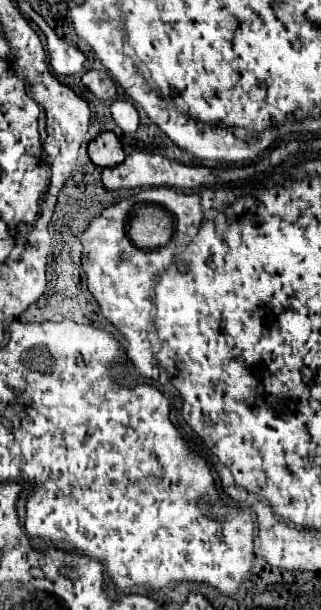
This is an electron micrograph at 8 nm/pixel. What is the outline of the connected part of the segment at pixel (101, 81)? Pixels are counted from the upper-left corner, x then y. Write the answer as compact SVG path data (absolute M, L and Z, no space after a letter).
M90 70L82 76L82 84L100 100L104 102L114 102L116 100L116 84L114 80L106 74L106 72L100 72L100 70Z

